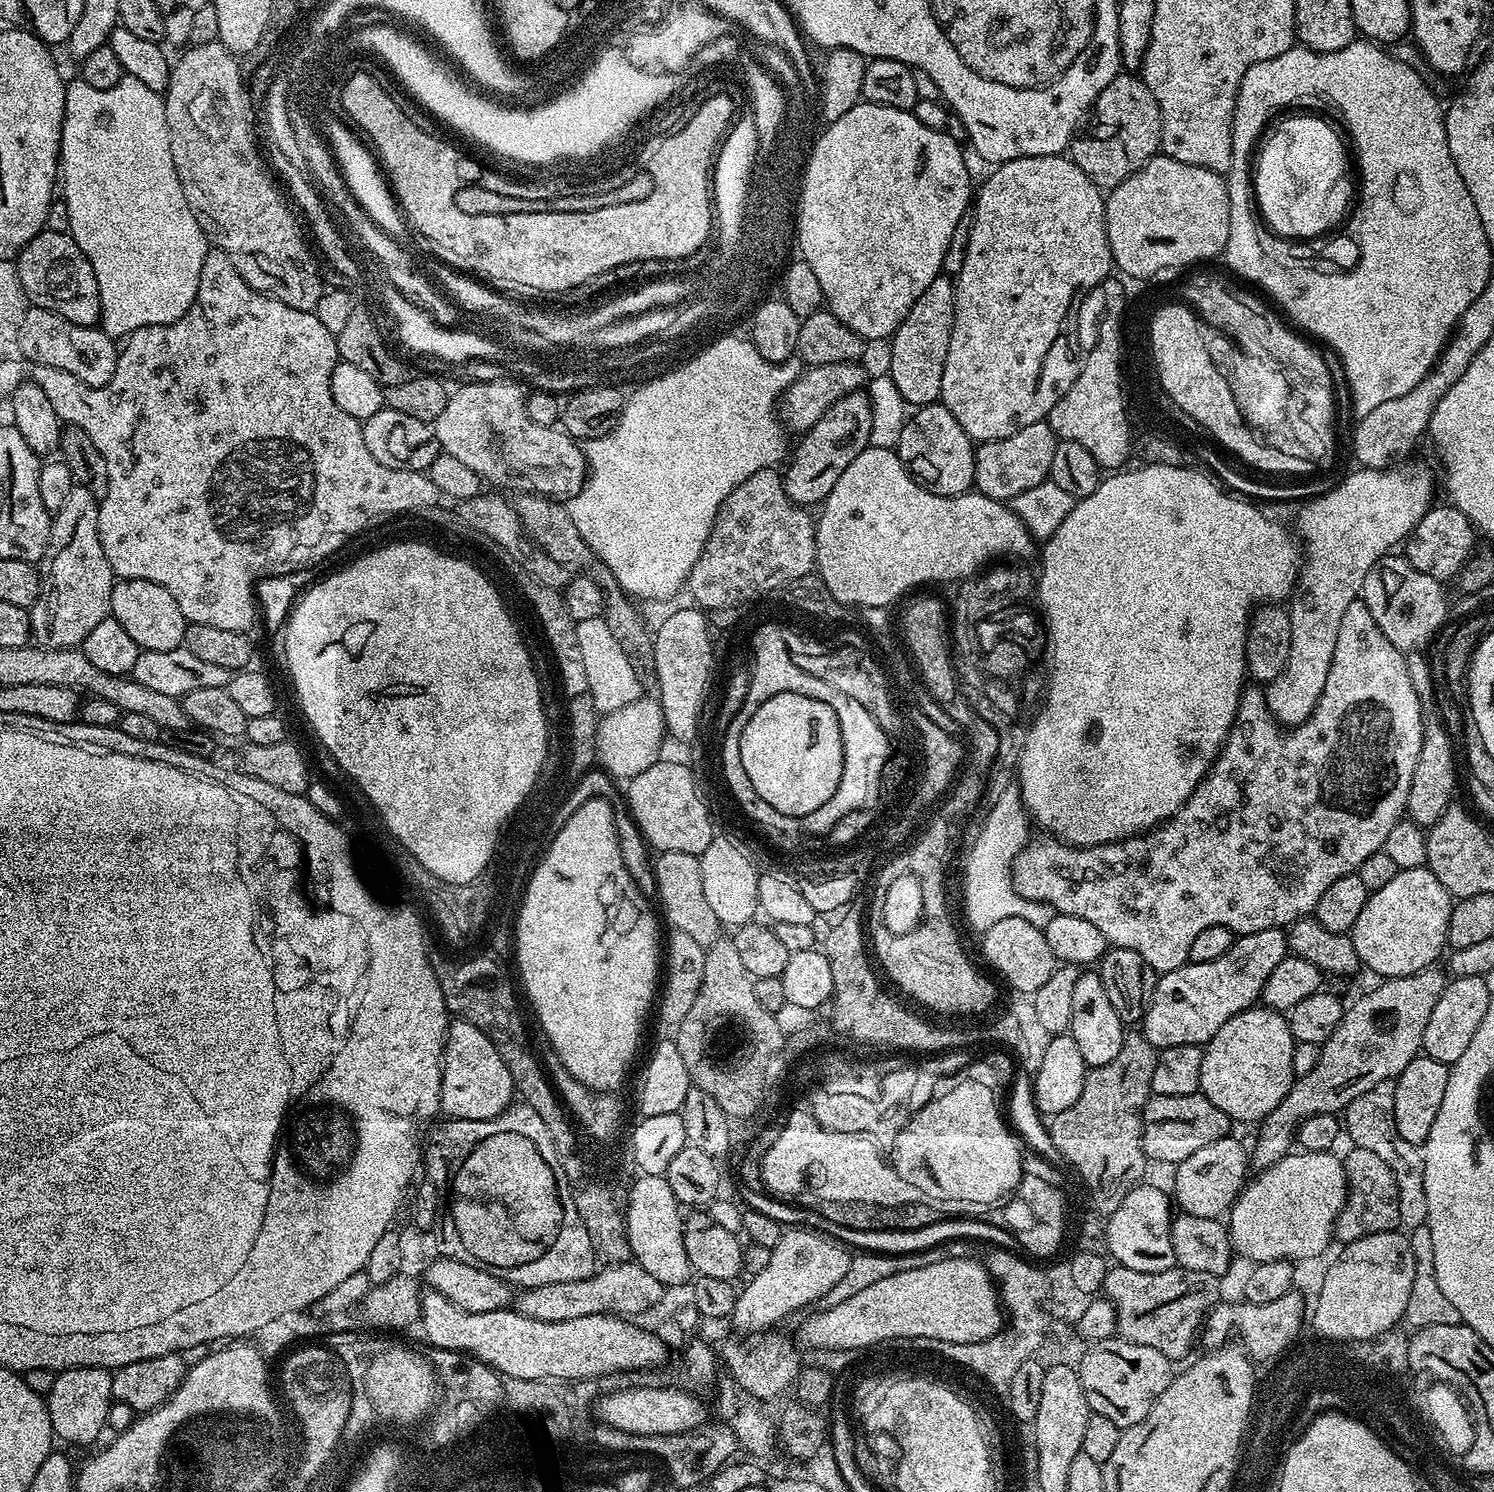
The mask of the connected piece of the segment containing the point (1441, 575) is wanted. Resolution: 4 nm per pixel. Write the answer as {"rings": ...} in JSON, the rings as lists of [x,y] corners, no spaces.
{"rings":[[[1443,503],[1429,508],[1428,513],[1414,526],[1402,552],[1414,566],[1414,570],[1422,570],[1422,574],[1430,574],[1438,581],[1449,582],[1448,580],[1455,581],[1459,577],[1477,551],[1478,532],[1470,518],[1462,514],[1462,510],[1458,510],[1451,503]]]}

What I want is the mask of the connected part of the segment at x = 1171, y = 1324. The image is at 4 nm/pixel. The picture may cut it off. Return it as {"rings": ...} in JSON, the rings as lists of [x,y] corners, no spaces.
{"rings":[[[1119,1266],[1109,1267],[1106,1278],[1104,1279],[1104,1287],[1102,1289],[1103,1295],[1116,1307],[1116,1336],[1126,1342],[1134,1342],[1136,1346],[1150,1346],[1154,1350],[1158,1350],[1166,1359],[1179,1362],[1184,1355],[1192,1348],[1192,1343],[1197,1343],[1198,1337],[1202,1332],[1202,1314],[1207,1313],[1209,1308],[1215,1308],[1218,1303],[1218,1297],[1220,1288],[1218,1285],[1217,1277],[1211,1276],[1210,1274],[1198,1274],[1198,1270],[1186,1270],[1179,1266],[1175,1268],[1167,1268],[1161,1272],[1139,1272],[1138,1270],[1130,1270],[1129,1268],[1122,1268]]]}

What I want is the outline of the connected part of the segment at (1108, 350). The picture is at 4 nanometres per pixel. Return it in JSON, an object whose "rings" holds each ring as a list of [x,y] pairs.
{"rings":[[[1116,278],[1109,279],[1102,292],[1112,297],[1106,302],[1106,311],[1100,320],[1100,337],[1083,357],[1078,378],[1049,410],[1046,419],[1057,441],[1078,442],[1102,470],[1110,470],[1128,457],[1128,432],[1124,412],[1120,412],[1120,387],[1116,384],[1116,308],[1120,308],[1125,298],[1121,281]]]}

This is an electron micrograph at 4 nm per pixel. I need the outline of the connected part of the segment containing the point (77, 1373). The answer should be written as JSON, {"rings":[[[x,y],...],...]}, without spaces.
{"rings":[[[65,1368],[46,1397],[52,1435],[68,1444],[92,1444],[108,1423],[112,1399],[112,1372],[107,1368]]]}

